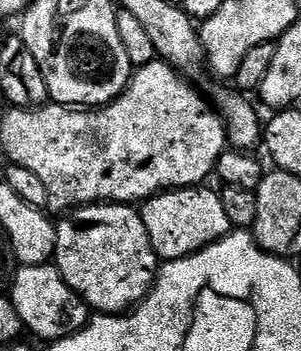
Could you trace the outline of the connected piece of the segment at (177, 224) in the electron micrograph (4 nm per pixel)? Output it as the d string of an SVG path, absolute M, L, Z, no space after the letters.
M207 188L169 189L142 202L145 231L149 231L153 251L163 261L176 261L193 255L232 232L229 215L225 215L225 207L221 207L219 193Z

